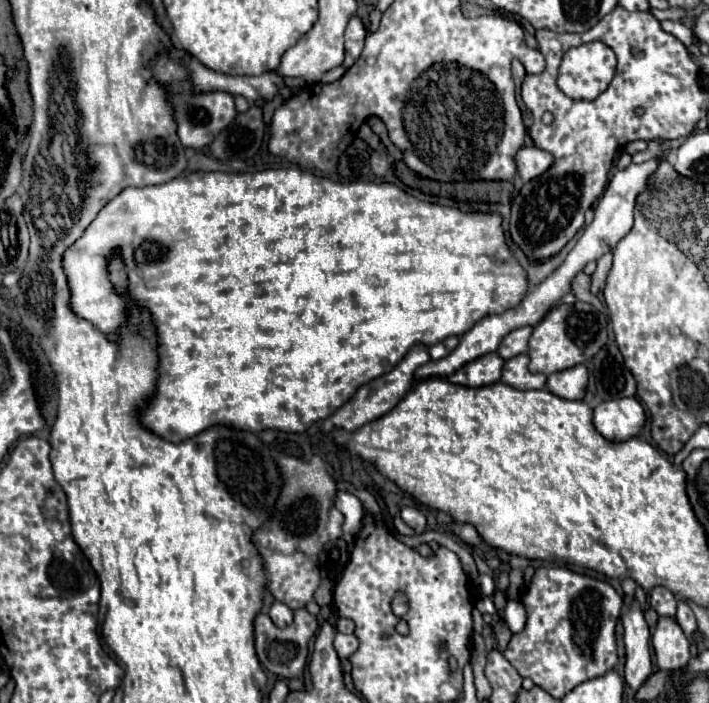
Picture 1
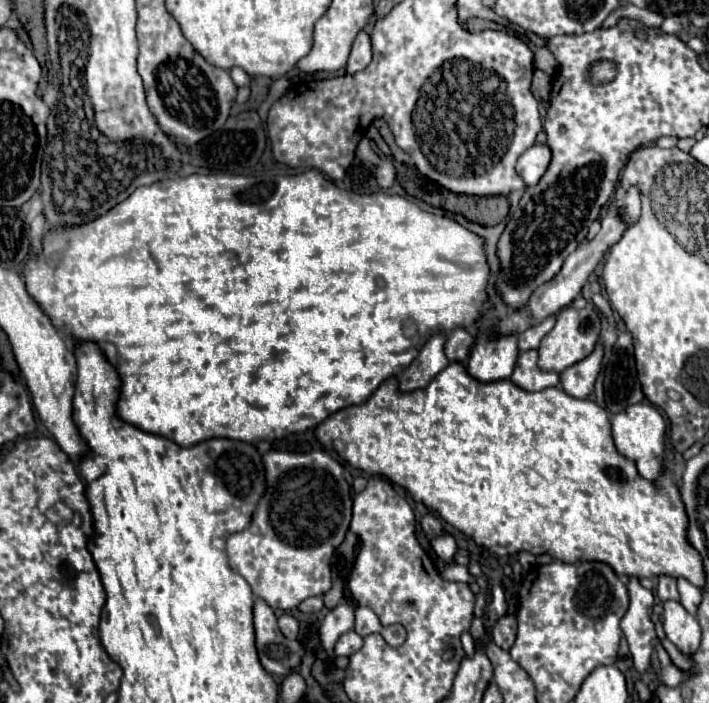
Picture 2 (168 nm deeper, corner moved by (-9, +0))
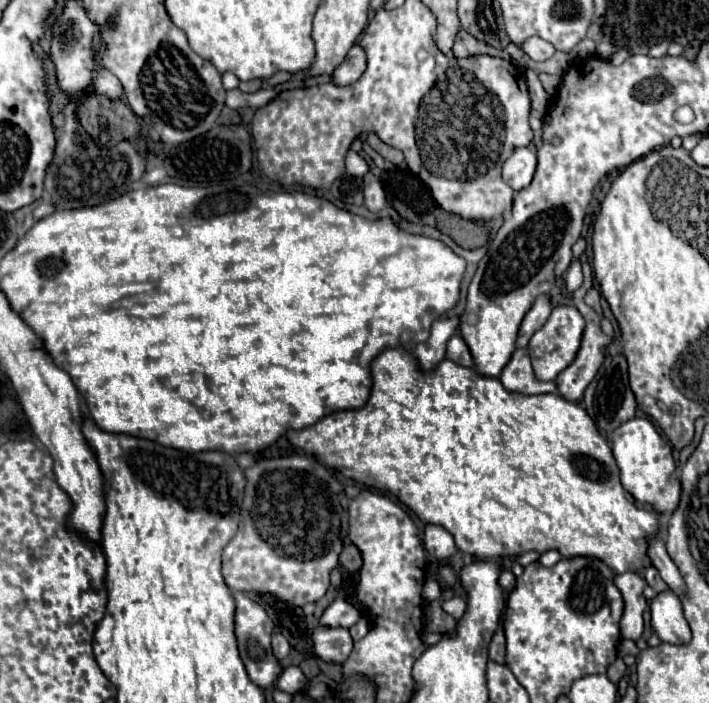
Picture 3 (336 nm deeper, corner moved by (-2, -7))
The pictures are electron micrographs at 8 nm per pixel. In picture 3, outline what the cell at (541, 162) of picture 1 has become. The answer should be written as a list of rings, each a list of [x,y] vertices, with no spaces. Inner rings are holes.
[[[515,148],[515,152],[503,164],[503,182],[515,192],[531,184],[537,166],[537,156],[529,148]]]

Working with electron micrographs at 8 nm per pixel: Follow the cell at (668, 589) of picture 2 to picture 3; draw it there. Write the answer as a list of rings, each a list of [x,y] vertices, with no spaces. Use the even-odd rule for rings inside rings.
[[[647,566],[647,568],[645,568],[645,580],[647,580],[647,584],[649,584],[655,592],[667,590],[667,584],[663,582],[663,578],[659,576],[659,572],[657,572],[655,566]]]

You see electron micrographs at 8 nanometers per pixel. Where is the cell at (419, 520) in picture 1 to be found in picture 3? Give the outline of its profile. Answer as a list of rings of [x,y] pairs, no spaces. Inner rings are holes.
[[[429,524],[425,528],[423,542],[425,542],[427,552],[431,556],[435,556],[437,560],[447,560],[447,558],[451,558],[457,552],[455,542],[453,542],[453,536],[445,528],[441,528],[441,526]]]

